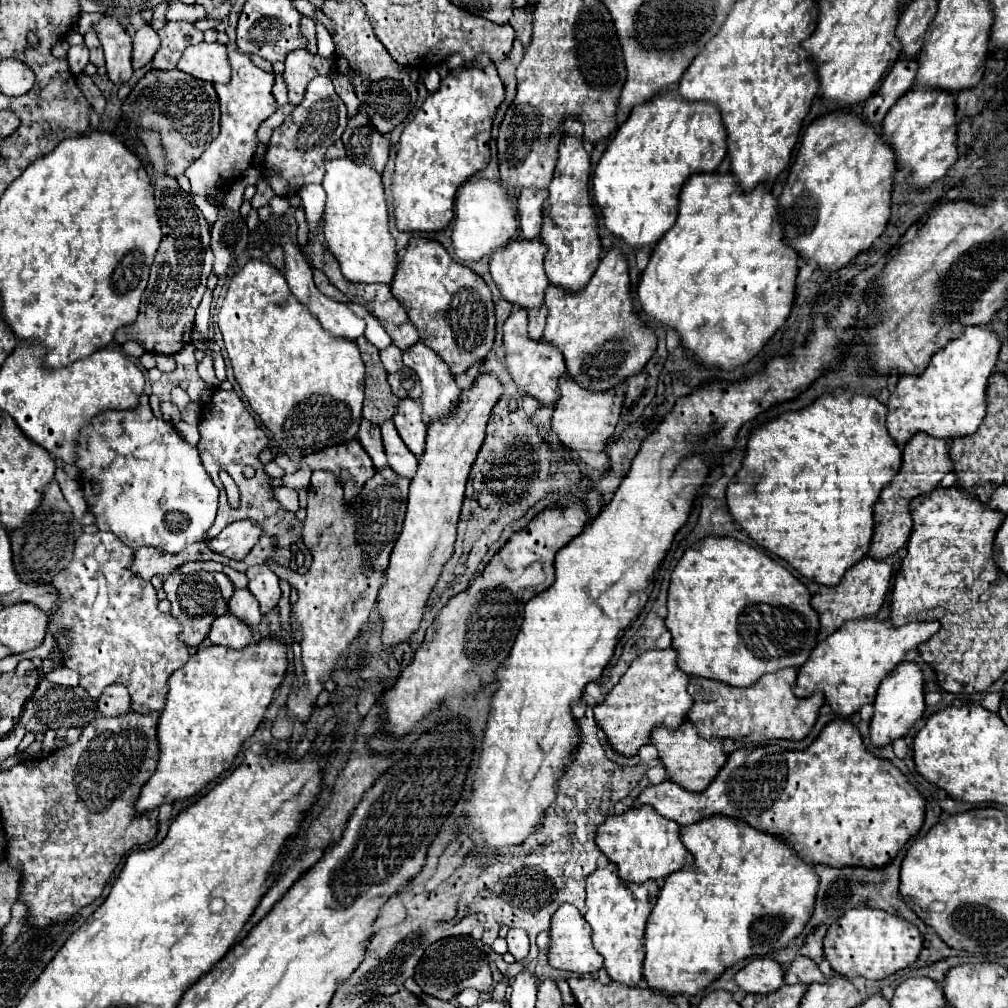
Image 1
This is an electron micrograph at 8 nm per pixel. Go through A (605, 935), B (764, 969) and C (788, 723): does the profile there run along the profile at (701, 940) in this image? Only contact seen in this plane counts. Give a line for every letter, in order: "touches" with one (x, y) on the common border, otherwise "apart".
A: touches (644, 932)
B: touches (762, 955)
C: apart

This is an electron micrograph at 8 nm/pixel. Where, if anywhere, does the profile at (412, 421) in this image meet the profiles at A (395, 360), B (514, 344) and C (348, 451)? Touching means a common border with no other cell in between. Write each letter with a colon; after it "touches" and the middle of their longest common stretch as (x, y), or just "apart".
A: apart
B: apart
C: apart

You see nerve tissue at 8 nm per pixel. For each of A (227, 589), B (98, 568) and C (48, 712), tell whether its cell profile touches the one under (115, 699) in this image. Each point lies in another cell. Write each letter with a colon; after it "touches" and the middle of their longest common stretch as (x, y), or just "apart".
A: apart
B: touches (123, 686)
C: touches (97, 707)

